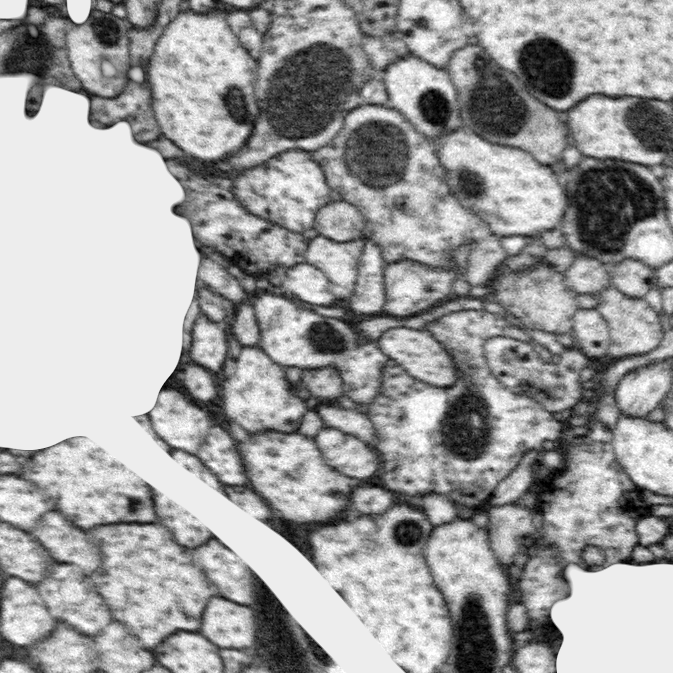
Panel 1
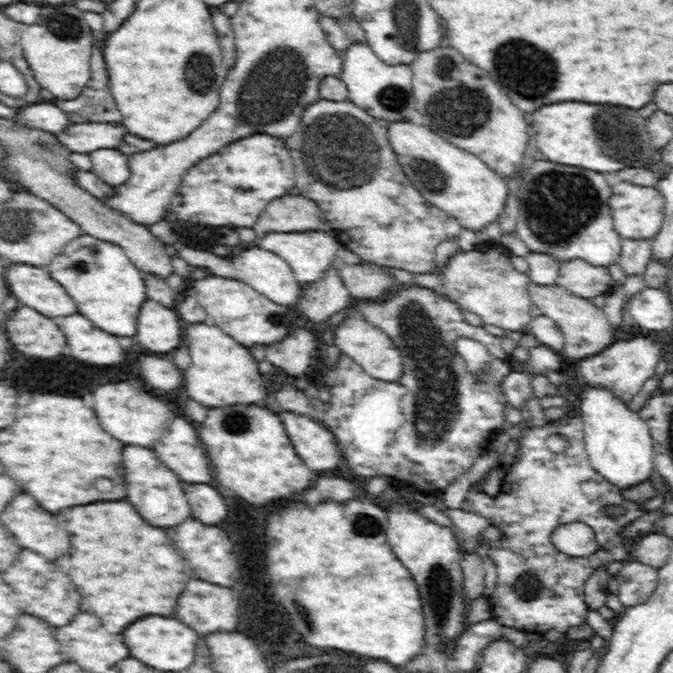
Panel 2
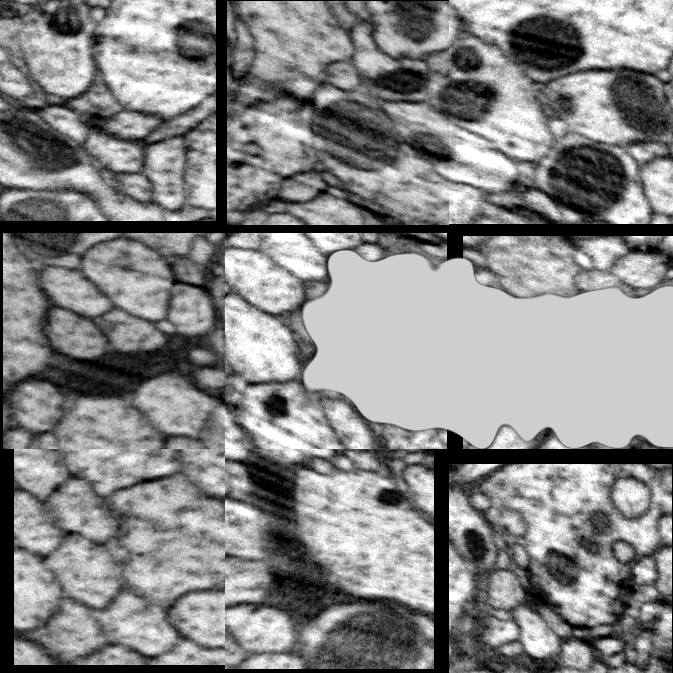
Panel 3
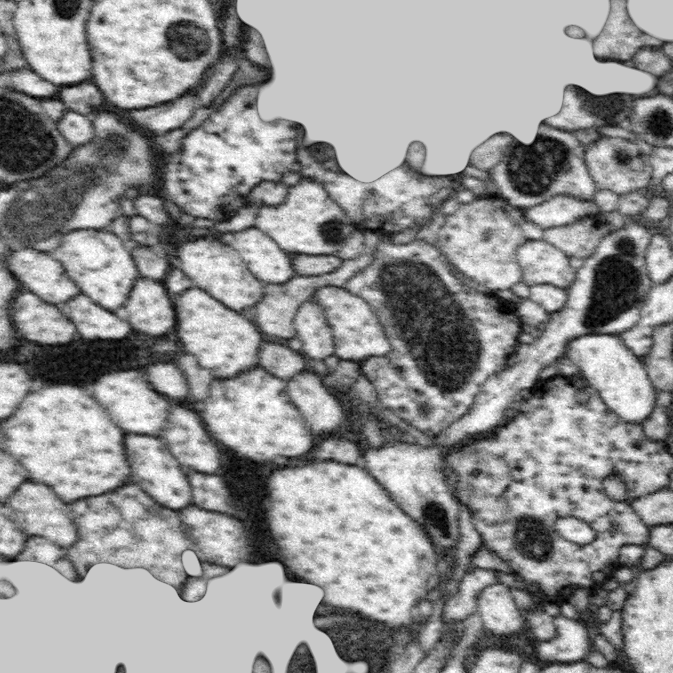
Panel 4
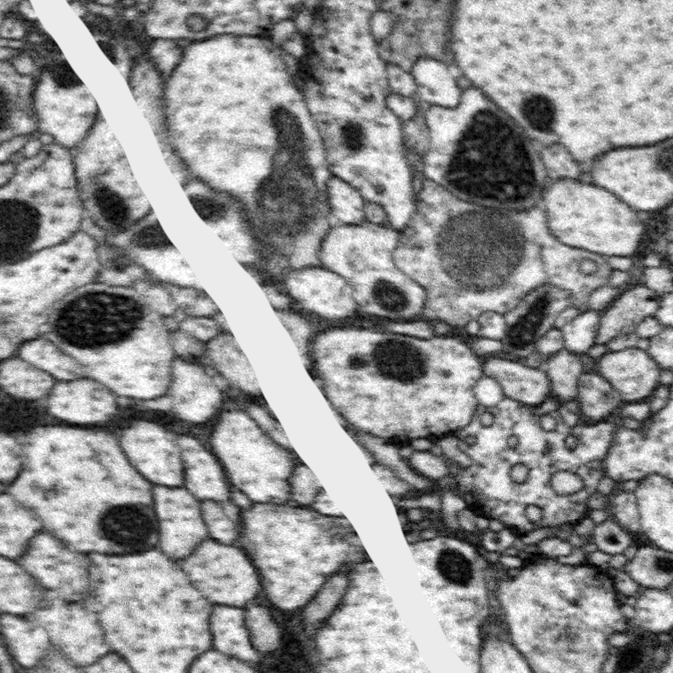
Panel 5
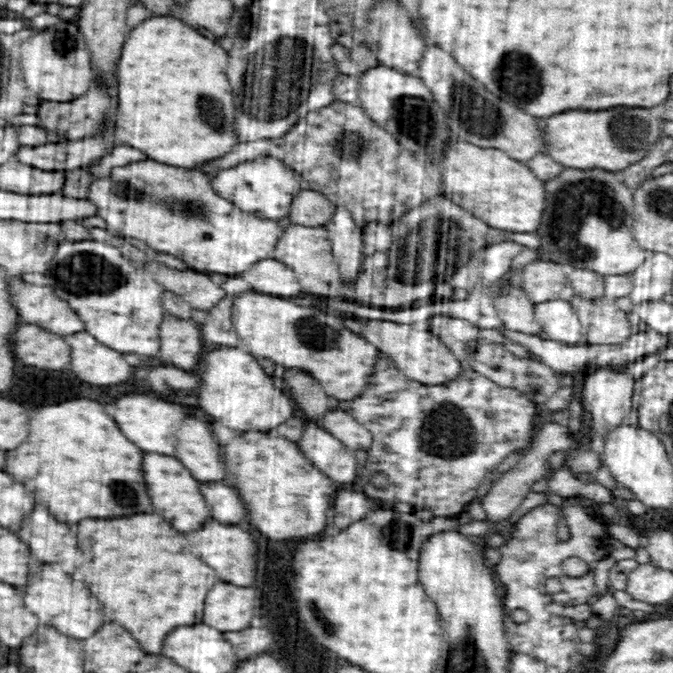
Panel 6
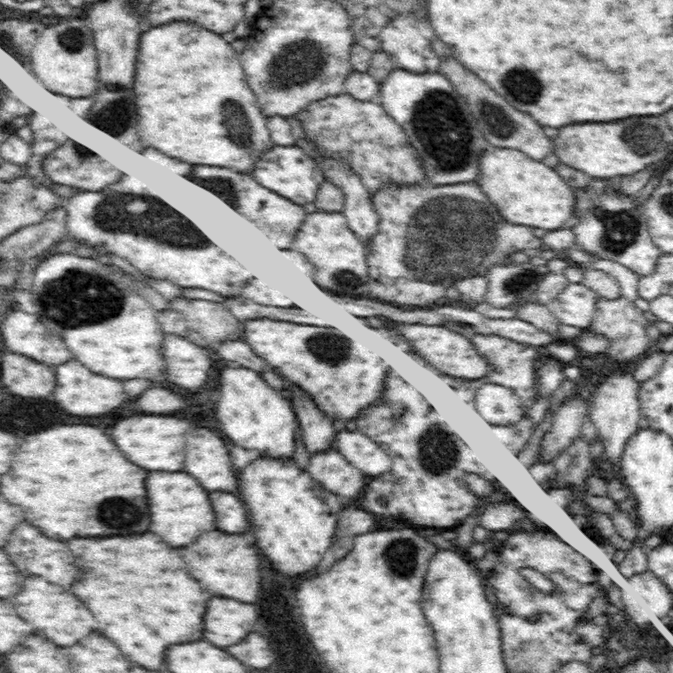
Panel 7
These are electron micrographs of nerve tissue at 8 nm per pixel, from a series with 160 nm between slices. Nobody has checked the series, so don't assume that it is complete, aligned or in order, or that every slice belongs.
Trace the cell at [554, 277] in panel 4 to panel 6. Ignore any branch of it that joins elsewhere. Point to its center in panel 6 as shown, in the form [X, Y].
[604, 323]

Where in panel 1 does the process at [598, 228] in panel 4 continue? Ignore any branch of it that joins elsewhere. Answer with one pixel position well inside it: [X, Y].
[634, 280]

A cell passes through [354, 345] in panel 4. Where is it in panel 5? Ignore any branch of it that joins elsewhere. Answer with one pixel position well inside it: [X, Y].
[533, 387]

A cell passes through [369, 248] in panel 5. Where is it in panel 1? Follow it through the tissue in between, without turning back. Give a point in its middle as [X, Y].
[341, 263]

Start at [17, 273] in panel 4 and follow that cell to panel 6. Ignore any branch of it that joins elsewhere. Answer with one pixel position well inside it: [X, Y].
[36, 305]

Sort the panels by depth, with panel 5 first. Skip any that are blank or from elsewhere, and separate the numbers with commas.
5, 7, 6, 1, 2, 3, 4

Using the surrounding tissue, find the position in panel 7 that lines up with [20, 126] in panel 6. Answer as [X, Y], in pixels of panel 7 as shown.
[12, 133]

